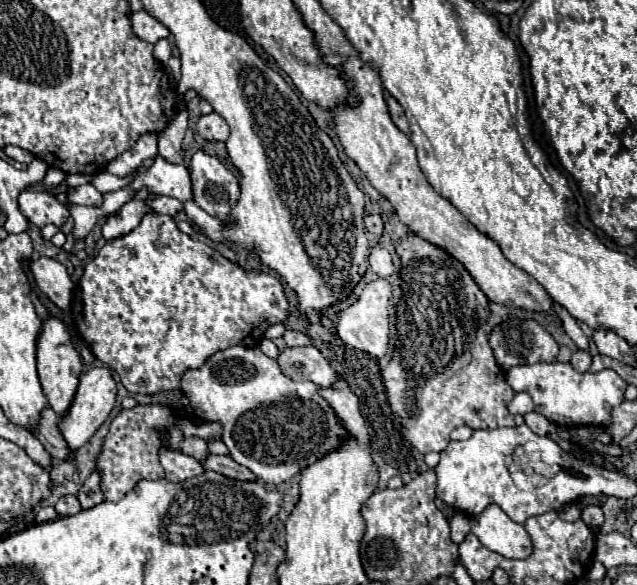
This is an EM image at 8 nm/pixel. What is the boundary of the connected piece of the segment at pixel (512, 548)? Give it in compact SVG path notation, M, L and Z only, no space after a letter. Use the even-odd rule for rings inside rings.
M496 504L472 518L472 532L486 548L506 558L526 560L532 554L532 540L526 528L512 522Z

